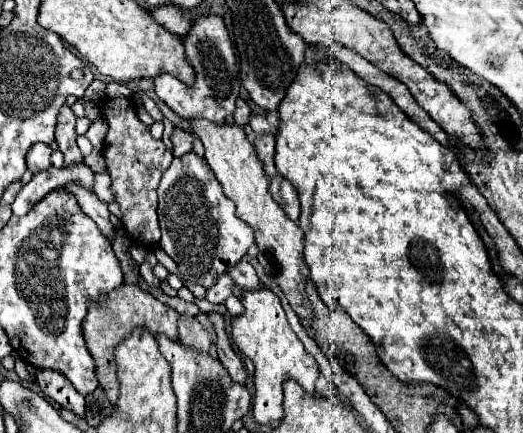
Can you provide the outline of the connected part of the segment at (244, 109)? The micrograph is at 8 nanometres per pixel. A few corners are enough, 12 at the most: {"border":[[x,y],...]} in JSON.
{"border":[[238,99],[234,113],[226,121],[244,127],[250,119],[250,107]]}

